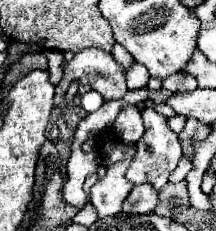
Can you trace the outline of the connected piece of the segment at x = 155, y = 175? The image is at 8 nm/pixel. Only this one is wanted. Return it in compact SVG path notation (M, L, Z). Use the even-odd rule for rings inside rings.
M144 108L142 110L142 118L144 118L144 136L140 138L140 142L136 144L136 154L126 170L126 180L130 180L132 184L152 184L156 190L162 190L162 186L168 182L168 176L174 172L174 168L178 166L178 160L182 156L182 148L178 142L178 136L168 128L166 118L160 116L156 110L152 108Z

